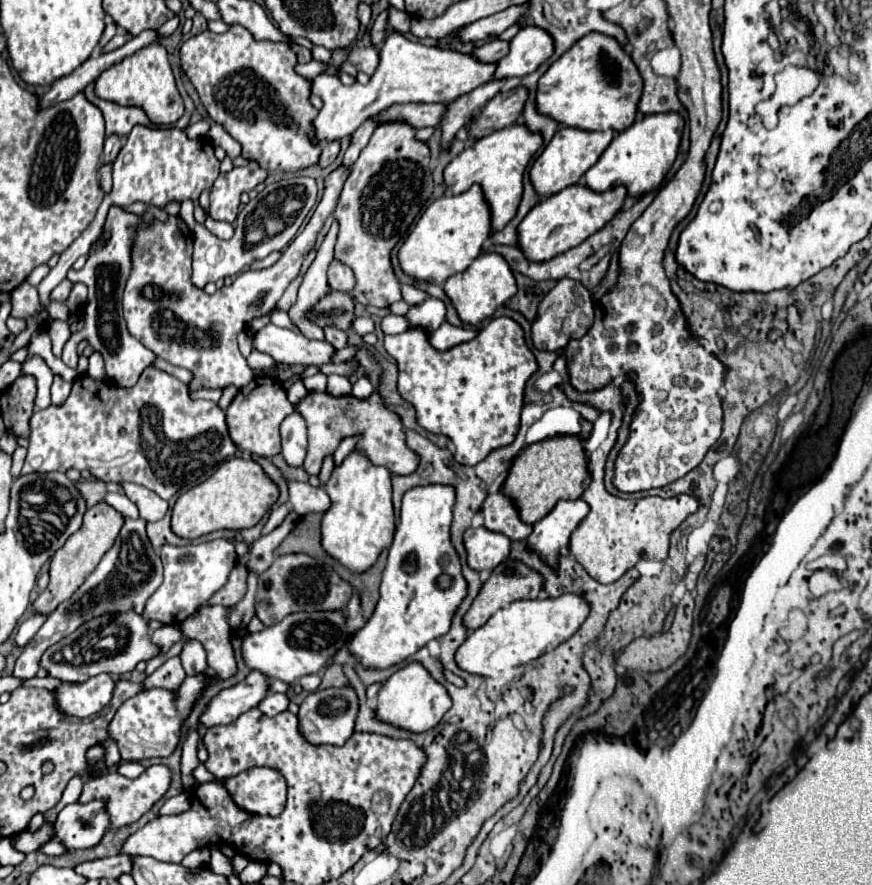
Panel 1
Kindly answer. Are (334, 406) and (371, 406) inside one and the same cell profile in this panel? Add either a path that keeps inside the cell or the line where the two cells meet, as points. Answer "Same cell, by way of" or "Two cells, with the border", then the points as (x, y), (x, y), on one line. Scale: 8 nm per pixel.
Same cell, by way of (355, 408)

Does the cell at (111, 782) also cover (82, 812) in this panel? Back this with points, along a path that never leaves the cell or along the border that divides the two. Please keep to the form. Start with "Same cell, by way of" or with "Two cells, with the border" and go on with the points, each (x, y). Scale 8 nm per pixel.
Two cells, with the border (79, 802), (89, 803), (90, 801), (95, 800), (105, 800), (105, 808), (107, 809), (109, 820), (111, 820), (111, 828)

